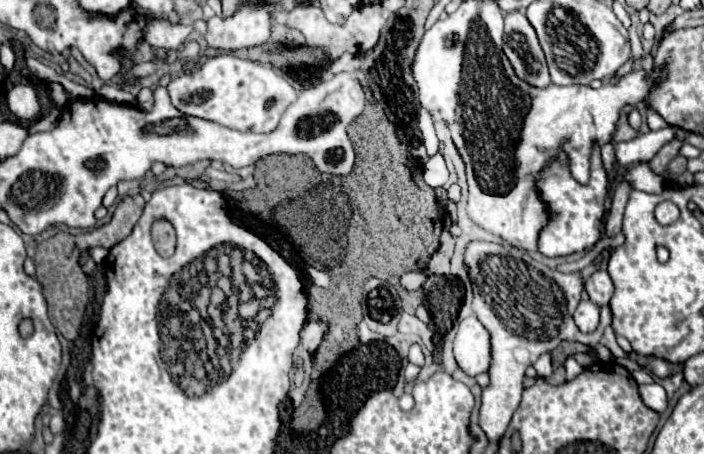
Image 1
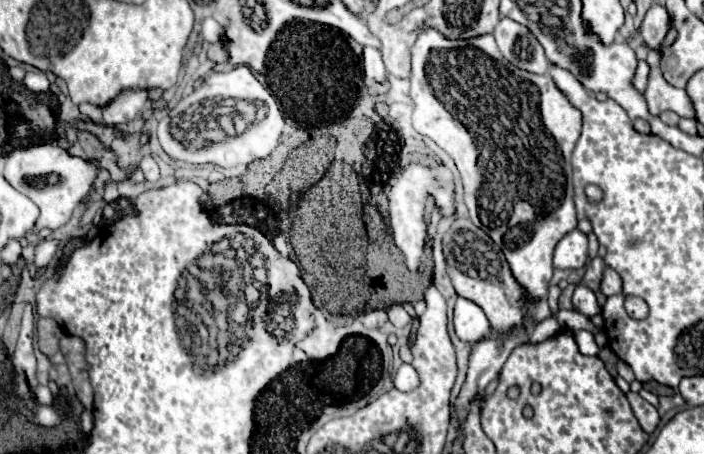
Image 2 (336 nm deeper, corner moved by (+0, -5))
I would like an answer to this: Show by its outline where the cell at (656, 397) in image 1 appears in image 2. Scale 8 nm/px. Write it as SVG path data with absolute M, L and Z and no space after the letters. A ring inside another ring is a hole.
M629 391L627 393L627 401L629 401L629 405L631 405L631 409L633 409L639 425L643 427L643 431L645 433L653 433L655 427L659 425L659 413L657 413L657 409L653 405L649 405L639 393L631 393Z

